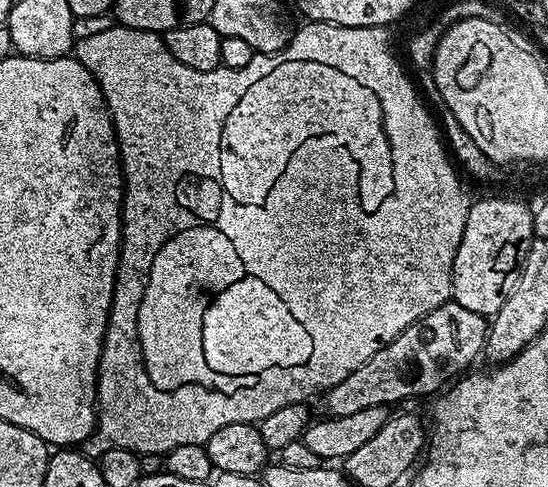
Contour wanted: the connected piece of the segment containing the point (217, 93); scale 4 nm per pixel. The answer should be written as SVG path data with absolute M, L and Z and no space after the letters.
M308 21L308 22L305 22L305 23L304 23L304 24L303 24L303 25L304 25L304 26L305 26L305 27L304 27L304 28L302 28L302 29L301 29L301 31L300 31L300 32L298 32L298 30L297 30L297 31L296 31L296 32L295 32L295 34L293 34L293 35L292 35L292 36L291 36L291 39L290 39L290 41L289 41L289 43L288 43L288 44L286 44L286 45L285 45L285 47L284 47L284 48L283 48L283 49L281 49L281 51L278 51L278 52L274 52L274 53L272 53L272 54L257 54L257 53L256 53L256 54L255 54L255 55L254 55L254 57L253 57L253 59L252 59L252 60L251 60L251 61L250 61L250 63L249 63L249 64L248 64L248 65L245 65L245 66L243 66L243 67L241 67L241 68L228 68L228 67L225 67L225 66L223 66L223 65L221 65L221 66L218 66L218 67L215 67L215 68L214 68L214 69L213 69L213 70L212 70L212 71L199 71L199 70L198 70L198 69L190 69L190 65L182 65L182 61L178 61L178 57L174 57L174 53L170 53L170 49L166 49L166 45L165 45L165 44L164 44L164 40L163 40L163 38L161 38L161 36L160 36L160 35L159 35L159 34L157 34L157 32L154 32L154 31L143 31L143 30L142 30L142 29L130 29L130 28L129 28L129 27L122 27L122 26L119 26L119 25L111 25L111 26L112 26L112 27L104 27L104 28L102 28L102 29L101 29L101 31L92 31L92 32L90 32L90 33L89 33L89 35L84 35L84 36L82 36L82 37L81 37L81 39L80 39L80 36L79 36L79 38L77 38L77 39L76 39L76 40L75 40L75 43L74 43L74 58L75 58L75 59L77 59L77 60L78 60L78 61L79 61L79 62L80 62L80 63L81 63L81 64L82 64L82 65L86 65L86 69L90 69L90 73L91 73L91 74L92 74L92 76L93 76L93 77L94 77L94 78L96 78L96 80L97 80L97 81L98 81L98 85L99 85L99 86L100 86L100 88L101 88L101 89L102 89L102 93L103 93L103 94L104 94L104 100L105 100L105 101L106 101L106 102L107 102L107 103L108 103L108 112L110 112L110 113L111 113L111 115L112 115L112 124L113 124L113 125L114 125L114 129L115 129L115 130L116 130L116 140L117 140L117 141L118 141L118 145L119 145L119 146L120 146L120 164L121 164L121 165L122 165L122 169L123 169L123 170L124 170L124 210L123 210L123 212L122 212L122 214L121 214L121 216L120 216L120 223L121 223L121 225L122 225L122 233L121 233L121 234L120 234L120 242L121 242L121 245L120 245L120 264L119 264L119 265L118 265L118 269L117 269L117 270L116 270L116 292L115 292L115 293L114 293L114 297L113 297L113 298L112 298L112 308L111 308L111 309L110 309L110 313L109 313L109 314L108 314L108 328L107 328L107 329L106 329L106 333L105 333L105 334L104 334L104 348L103 348L103 349L102 349L102 353L101 353L101 354L100 354L100 374L99 374L99 375L97 375L97 377L96 377L96 401L97 401L97 404L98 404L98 426L97 426L97 428L96 428L96 430L95 430L95 431L93 431L93 432L92 432L92 438L91 438L91 439L89 439L89 440L88 440L88 442L87 442L87 444L86 444L86 451L87 451L87 454L88 454L88 455L89 455L89 456L92 456L92 457L99 457L99 456L101 456L101 455L103 455L103 454L104 454L104 452L105 452L105 451L108 451L108 450L110 450L110 449L111 449L111 447L113 447L113 446L114 446L114 447L125 447L125 448L126 448L126 449L130 449L130 450L131 450L131 451L135 451L135 452L136 452L136 454L137 454L137 455L139 455L139 456L141 456L141 457L147 457L147 455L157 455L157 457L163 457L163 456L165 456L165 455L167 455L167 453L168 453L168 451L169 451L169 450L170 450L170 449L178 449L178 445L198 445L198 444L199 444L199 443L202 443L202 444L207 444L207 442L208 442L208 439L209 439L209 438L210 438L210 437L214 437L214 433L218 433L218 429L222 429L222 425L238 425L238 424L239 424L239 423L251 423L251 424L253 424L253 425L256 425L256 424L259 424L259 422L260 422L260 420L262 420L262 419L265 419L265 418L266 418L266 417L270 417L270 413L278 413L278 409L282 409L282 408L283 408L283 407L285 407L285 406L286 406L286 405L290 405L290 404L291 404L291 403L293 403L293 401L304 401L304 400L307 400L307 398L306 398L306 397L307 397L307 395L308 395L308 391L320 391L320 392L319 392L319 393L327 393L327 391L328 391L328 390L330 390L330 388L331 388L331 387L333 387L333 386L334 386L334 385L338 385L338 381L346 381L346 377L350 377L350 373L354 373L354 369L358 369L358 368L359 368L359 367L361 367L361 366L362 366L362 365L366 365L366 361L370 361L370 357L374 357L374 353L378 353L378 349L382 349L382 348L383 348L383 347L385 347L385 346L386 346L386 345L390 345L390 341L394 341L394 340L395 340L395 339L396 339L396 338L397 338L397 337L398 337L398 333L402 333L402 332L403 332L403 331L405 331L405 330L406 330L406 328L407 328L407 327L409 327L409 326L410 326L410 325L414 325L414 321L418 321L418 320L419 320L419 319L421 319L421 318L422 318L422 317L426 317L426 313L430 313L430 312L431 312L431 311L433 311L433 310L434 310L434 309L438 309L438 308L439 308L439 307L441 307L441 305L443 305L443 303L447 303L447 302L449 302L449 300L451 300L451 298L452 298L452 274L453 274L453 273L454 273L454 253L458 253L458 245L459 245L459 244L460 244L460 242L461 242L461 241L462 241L462 233L463 233L463 232L464 232L464 230L465 230L465 229L466 229L466 217L467 217L467 216L468 216L468 208L469 208L469 206L470 206L470 198L469 198L469 199L468 199L468 195L467 195L467 193L466 193L466 192L464 192L464 187L463 187L463 185L462 185L462 184L460 184L460 179L459 179L459 177L458 177L458 176L456 176L456 171L457 171L457 168L456 168L456 167L455 167L455 166L454 166L454 163L453 163L453 160L452 160L452 159L451 159L451 158L450 158L450 151L449 151L449 148L448 148L448 147L447 147L447 146L446 146L446 143L445 143L445 140L444 140L444 139L443 139L443 138L442 138L442 131L441 131L441 128L440 128L440 127L439 127L439 126L438 126L438 123L435 123L435 121L434 121L434 120L432 120L432 119L431 119L431 117L430 117L430 116L428 116L428 111L427 111L427 109L426 109L426 108L424 108L424 103L423 103L423 101L422 101L422 100L420 100L420 95L419 95L419 93L418 93L418 92L416 92L416 87L415 87L415 85L414 85L414 84L412 84L412 83L411 83L411 81L410 81L410 80L408 80L408 75L407 75L407 73L406 73L406 72L404 72L404 71L403 71L403 69L402 69L402 68L400 68L400 63L399 63L399 61L398 61L398 60L396 60L396 55L395 55L395 53L394 53L394 52L392 52L392 47L391 47L391 45L390 45L390 44L388 44L388 35L387 35L387 34L388 34L388 33L389 33L389 32L388 32L388 31L387 31L387 30L385 30L385 28L383 28L383 27L339 27L339 26L338 26L338 25L334 25L334 24L333 24L333 23L314 23L314 22L311 22L311 21Z

